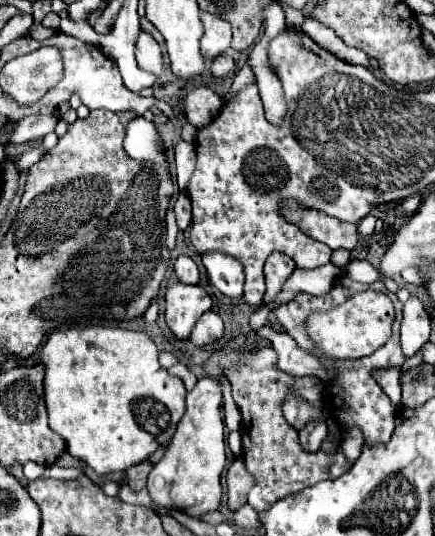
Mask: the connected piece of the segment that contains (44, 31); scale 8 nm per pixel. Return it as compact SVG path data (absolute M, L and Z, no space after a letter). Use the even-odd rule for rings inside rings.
M33 24L25 34L27 34L29 38L33 38L33 40L45 40L45 38L53 36L53 34L55 34L55 30L45 28L45 26L41 26L41 24Z

